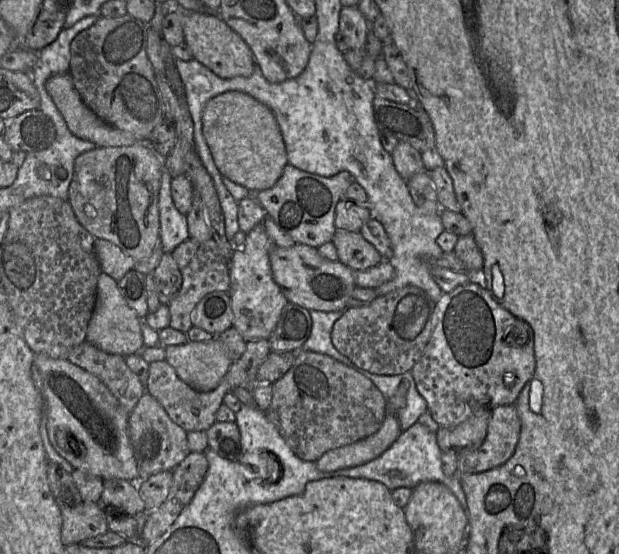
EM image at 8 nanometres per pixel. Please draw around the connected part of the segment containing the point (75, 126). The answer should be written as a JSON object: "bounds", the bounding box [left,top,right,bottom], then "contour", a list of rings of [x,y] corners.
{"bounds":[45,72,138,147],"contour":[[[69,72],[49,77],[45,82],[45,88],[65,120],[68,129],[76,137],[90,141],[99,147],[130,146],[138,142],[131,133],[106,123],[85,105],[73,85],[73,79]]]}

